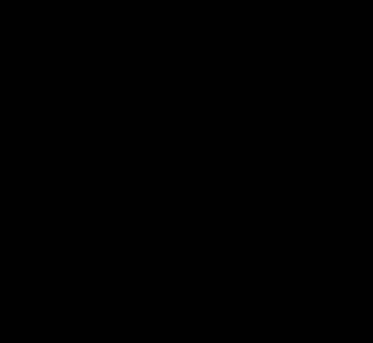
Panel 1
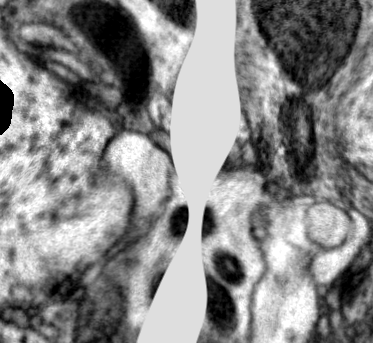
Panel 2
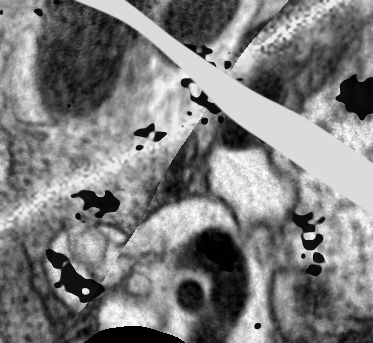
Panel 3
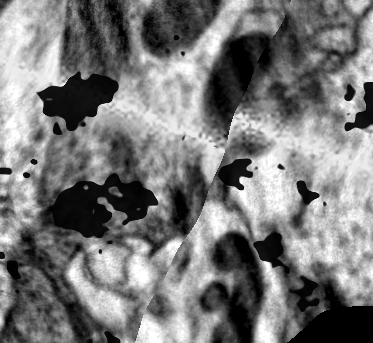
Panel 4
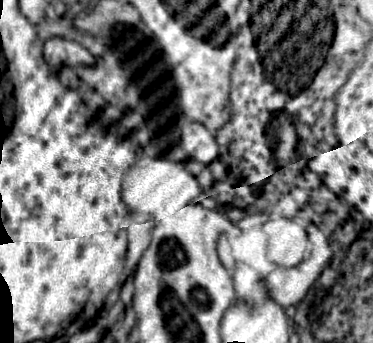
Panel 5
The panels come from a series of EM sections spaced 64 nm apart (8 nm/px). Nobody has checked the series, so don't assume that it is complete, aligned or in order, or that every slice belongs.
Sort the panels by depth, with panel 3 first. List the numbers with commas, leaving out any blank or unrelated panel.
3, 4, 5, 2

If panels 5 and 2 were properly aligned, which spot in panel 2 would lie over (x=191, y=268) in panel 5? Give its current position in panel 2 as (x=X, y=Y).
(x=218, y=239)

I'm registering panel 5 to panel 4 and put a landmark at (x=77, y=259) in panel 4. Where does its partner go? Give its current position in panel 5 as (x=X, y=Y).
(x=315, y=234)

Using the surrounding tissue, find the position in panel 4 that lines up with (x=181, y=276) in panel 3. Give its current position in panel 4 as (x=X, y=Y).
(x=204, y=282)

